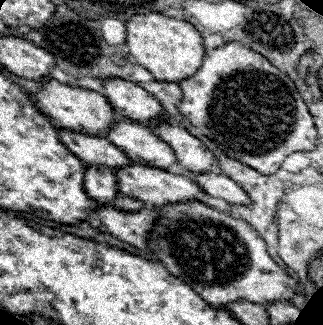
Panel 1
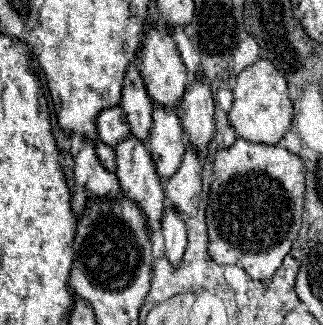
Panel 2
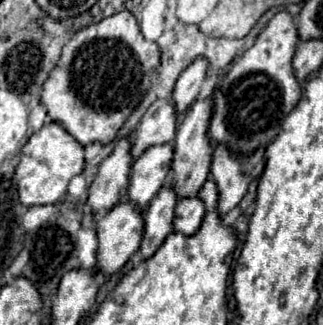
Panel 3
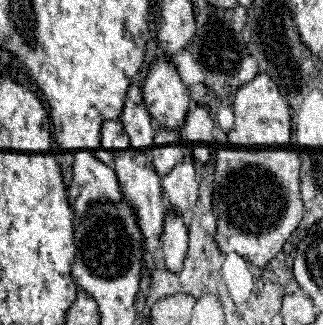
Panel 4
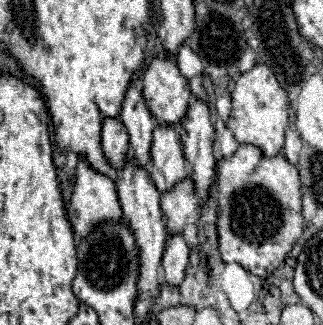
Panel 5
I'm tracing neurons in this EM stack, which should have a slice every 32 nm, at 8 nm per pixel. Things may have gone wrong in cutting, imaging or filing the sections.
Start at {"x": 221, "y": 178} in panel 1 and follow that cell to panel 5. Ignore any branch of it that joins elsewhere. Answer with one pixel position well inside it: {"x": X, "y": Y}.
{"x": 177, "y": 255}

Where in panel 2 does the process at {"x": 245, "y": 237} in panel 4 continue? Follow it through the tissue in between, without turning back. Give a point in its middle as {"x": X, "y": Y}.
{"x": 256, "y": 205}

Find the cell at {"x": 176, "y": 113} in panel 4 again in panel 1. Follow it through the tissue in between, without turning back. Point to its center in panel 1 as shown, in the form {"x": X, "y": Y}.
{"x": 85, "y": 111}

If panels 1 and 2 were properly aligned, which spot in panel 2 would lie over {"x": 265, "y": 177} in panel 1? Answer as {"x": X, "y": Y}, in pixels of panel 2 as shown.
{"x": 205, "y": 258}

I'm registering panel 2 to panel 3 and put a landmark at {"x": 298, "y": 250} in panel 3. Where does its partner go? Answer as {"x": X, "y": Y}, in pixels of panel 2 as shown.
{"x": 0, "y": 151}

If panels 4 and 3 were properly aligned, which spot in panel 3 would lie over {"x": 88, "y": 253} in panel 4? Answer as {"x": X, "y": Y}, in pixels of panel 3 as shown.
{"x": 275, "y": 106}

